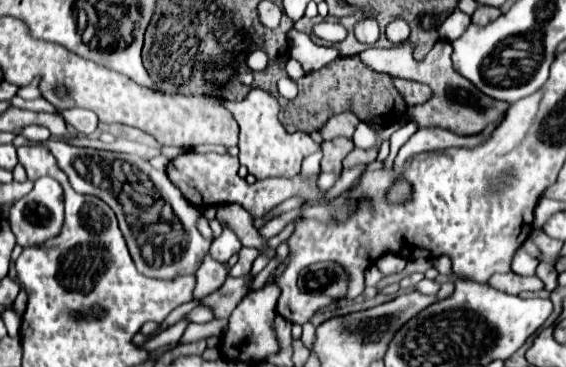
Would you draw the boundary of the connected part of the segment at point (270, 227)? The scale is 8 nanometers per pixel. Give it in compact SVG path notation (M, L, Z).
M291 211L291 213L283 213L283 215L279 215L279 217L275 217L275 219L271 219L263 229L261 229L261 235L263 237L267 237L267 239L271 239L271 237L275 237L275 235L279 235L283 229L285 229L285 225L289 223L289 221L293 221L297 217L297 211Z

